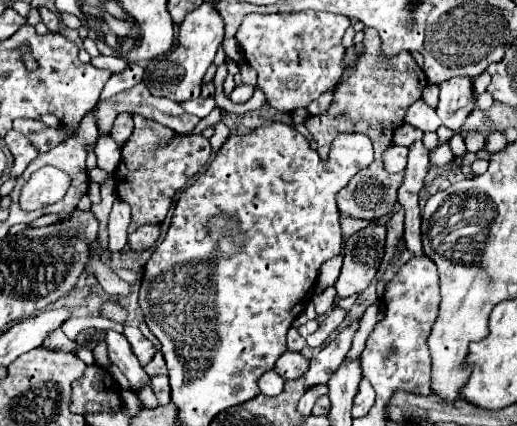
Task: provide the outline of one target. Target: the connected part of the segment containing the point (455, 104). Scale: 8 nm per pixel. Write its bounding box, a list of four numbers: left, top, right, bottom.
[437,78,475,128]

